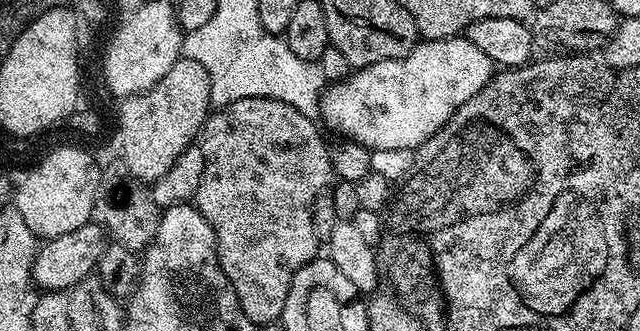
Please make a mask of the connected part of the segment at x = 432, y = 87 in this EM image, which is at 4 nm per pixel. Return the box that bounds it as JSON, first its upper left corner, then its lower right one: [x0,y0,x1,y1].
[320,37,496,152]

